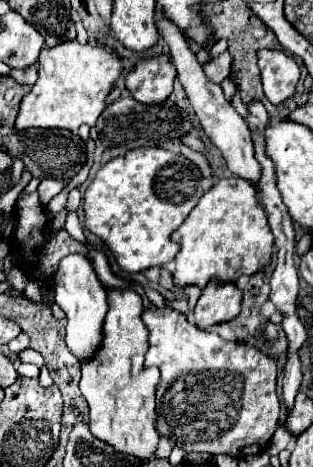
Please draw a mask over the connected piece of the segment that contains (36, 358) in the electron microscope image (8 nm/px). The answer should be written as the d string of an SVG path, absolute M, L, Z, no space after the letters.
M34 349L22 351L22 353L20 353L20 359L22 359L22 363L34 363L38 369L42 369L42 367L44 367L44 359L42 359L42 355L40 355L40 353L36 353Z

